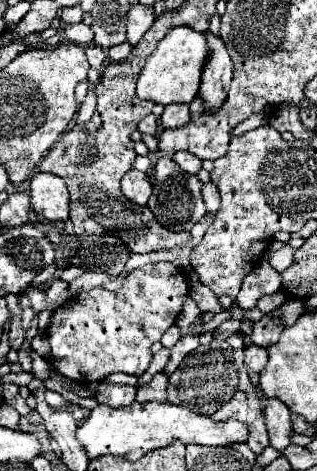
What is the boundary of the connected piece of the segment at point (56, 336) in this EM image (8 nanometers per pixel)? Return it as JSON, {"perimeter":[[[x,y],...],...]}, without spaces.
{"perimeter":[[[155,263],[135,269],[127,275],[123,287],[115,293],[105,291],[103,287],[95,287],[87,293],[75,295],[65,301],[51,317],[47,327],[47,337],[51,345],[51,365],[63,377],[79,383],[89,385],[95,381],[103,381],[111,373],[129,373],[129,375],[143,375],[151,363],[151,345],[161,339],[161,335],[175,323],[177,315],[181,313],[183,301],[189,293],[189,285],[185,275],[171,263]]]}

